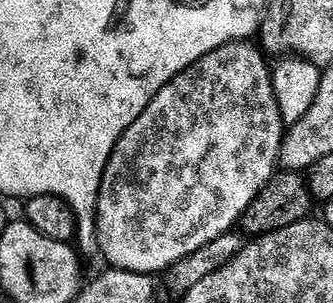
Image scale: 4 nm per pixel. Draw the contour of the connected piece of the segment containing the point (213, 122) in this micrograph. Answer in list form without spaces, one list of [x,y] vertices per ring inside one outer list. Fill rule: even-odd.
[[[234,41],[229,45],[218,47],[213,53],[207,53],[202,59],[195,61],[173,81],[166,83],[166,87],[162,87],[162,91],[154,95],[154,99],[145,107],[142,115],[138,115],[134,123],[130,123],[128,130],[120,136],[106,163],[106,171],[102,175],[100,194],[94,210],[96,237],[100,240],[100,249],[104,252],[104,257],[108,260],[107,264],[111,268],[149,275],[156,275],[159,269],[169,270],[184,257],[190,256],[192,252],[198,251],[199,248],[229,232],[261,190],[272,181],[279,164],[280,147],[286,132],[286,124],[281,117],[275,97],[270,65],[267,65],[264,59],[266,59],[265,54],[256,45],[252,46],[252,43]]]

